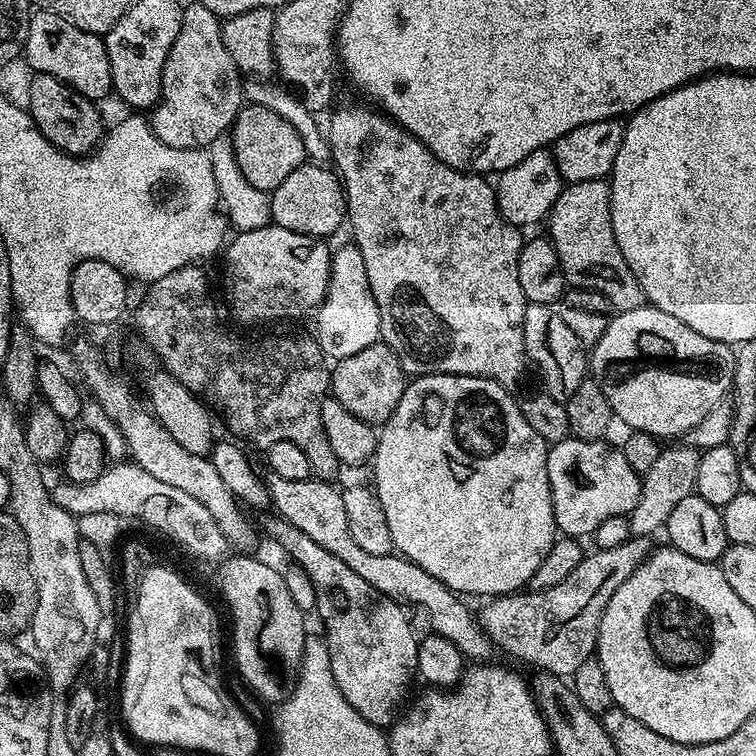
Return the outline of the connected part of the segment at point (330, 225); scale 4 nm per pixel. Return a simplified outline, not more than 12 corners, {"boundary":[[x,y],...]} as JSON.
{"boundary":[[306,162],[270,194],[275,227],[326,238],[343,183]]}

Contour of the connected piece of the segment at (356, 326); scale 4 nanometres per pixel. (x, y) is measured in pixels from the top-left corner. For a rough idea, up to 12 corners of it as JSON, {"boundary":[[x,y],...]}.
{"boundary":[[355,243],[333,251],[315,313],[325,357],[380,340],[378,302]]}

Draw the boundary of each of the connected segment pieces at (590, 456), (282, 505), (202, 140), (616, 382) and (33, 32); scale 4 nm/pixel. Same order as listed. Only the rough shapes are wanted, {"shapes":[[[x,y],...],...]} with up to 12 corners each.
{"shapes":[[[619,447],[548,449],[556,527],[591,537],[635,510],[641,473]],[[269,475],[275,515],[384,597],[421,604],[433,633],[484,662],[494,645],[457,593],[399,554],[369,554],[342,491]],[[184,8],[150,112],[168,146],[207,149],[245,103],[221,17]],[[645,306],[590,372],[629,429],[683,437],[733,391],[736,352]],[[56,12],[29,15],[22,52],[88,100],[112,92],[97,33]]]}

